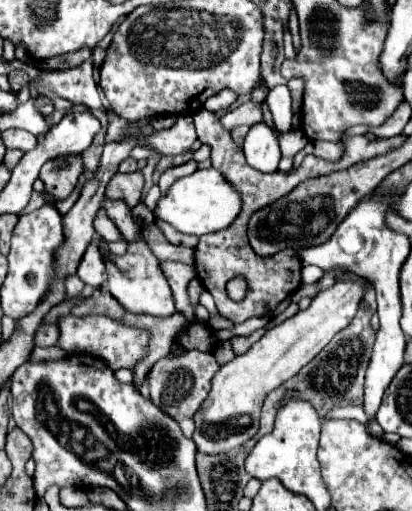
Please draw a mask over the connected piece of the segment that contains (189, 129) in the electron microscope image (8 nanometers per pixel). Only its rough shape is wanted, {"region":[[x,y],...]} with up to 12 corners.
{"region":[[178,115],[172,129],[146,139],[162,155],[192,147],[196,131],[190,115]]}

